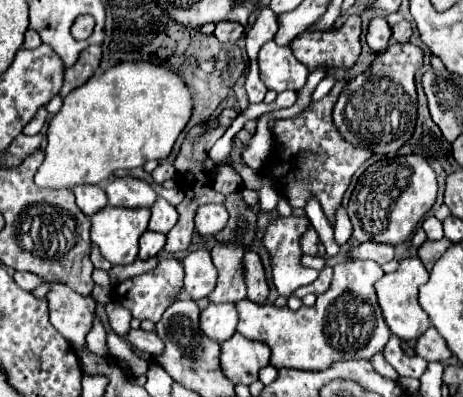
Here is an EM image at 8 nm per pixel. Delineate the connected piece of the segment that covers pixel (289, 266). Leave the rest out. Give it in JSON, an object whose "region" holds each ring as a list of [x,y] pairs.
{"region":[[[277,216],[275,220],[271,220],[265,228],[263,234],[263,246],[267,248],[267,254],[271,258],[271,268],[273,268],[273,284],[277,288],[277,292],[281,296],[291,296],[293,290],[297,290],[299,286],[307,286],[311,284],[319,272],[313,268],[307,268],[301,264],[303,258],[303,250],[301,250],[301,236],[309,230],[311,222],[307,216]]]}

